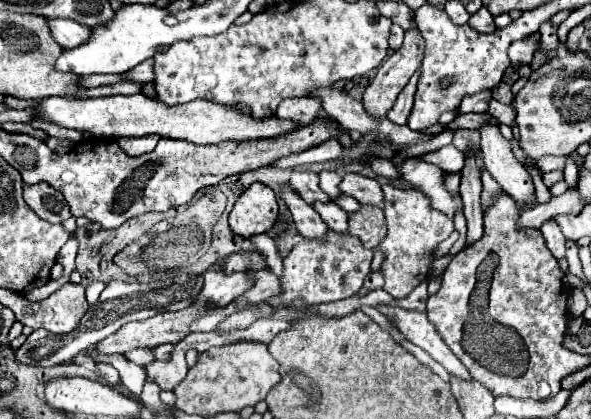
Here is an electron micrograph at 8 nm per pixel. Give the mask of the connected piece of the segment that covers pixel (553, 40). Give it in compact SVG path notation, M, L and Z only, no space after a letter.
M550 20L544 22L539 29L541 34L540 51L547 53L549 60L557 56L559 40L557 29L550 25Z

